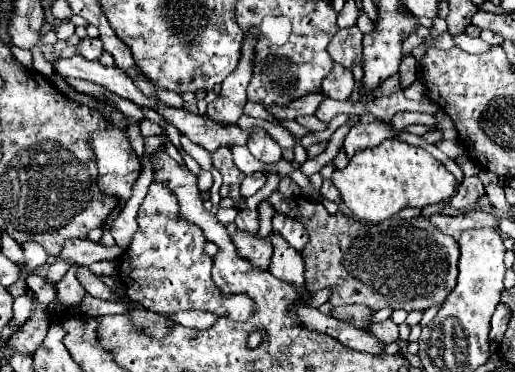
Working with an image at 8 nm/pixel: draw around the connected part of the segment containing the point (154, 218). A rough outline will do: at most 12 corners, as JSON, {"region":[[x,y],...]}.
{"region":[[152,182],[118,258],[126,296],[154,312],[246,322],[254,300],[224,296],[202,230]]}

